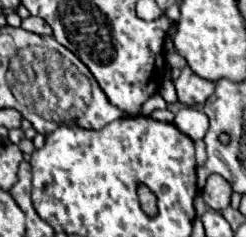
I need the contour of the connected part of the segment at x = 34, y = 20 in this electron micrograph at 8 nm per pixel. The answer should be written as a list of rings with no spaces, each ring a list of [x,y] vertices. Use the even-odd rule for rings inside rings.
[[[29,16],[29,18],[25,18],[23,20],[23,24],[21,24],[21,28],[25,28],[25,30],[29,30],[29,32],[35,32],[35,34],[41,34],[41,36],[45,36],[45,34],[53,34],[51,32],[51,26],[43,20],[43,18],[39,18],[39,16]]]

